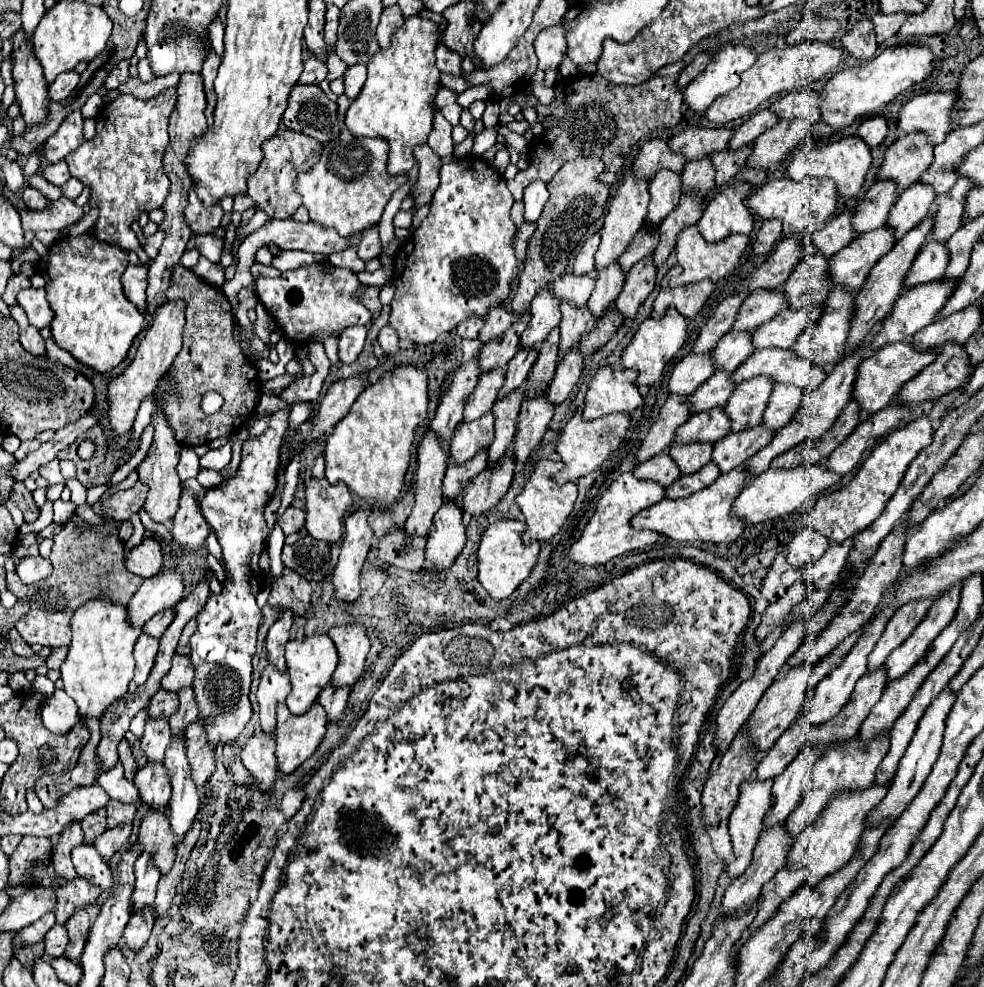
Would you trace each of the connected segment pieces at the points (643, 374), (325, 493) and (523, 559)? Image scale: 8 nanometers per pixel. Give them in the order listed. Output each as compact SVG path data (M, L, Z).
M671 306L667 308L663 318L647 318L639 330L635 332L631 344L623 350L621 362L625 368L637 368L639 378L637 378L637 386L653 386L657 382L661 382L663 378L663 370L669 364L669 360L677 354L677 350L683 346L687 338L687 322L685 318Z
M313 480L307 484L307 522L305 528L315 540L325 540L335 544L343 532L343 520L351 512L353 494L343 482L329 484L323 480Z
M499 520L499 522L491 524L485 530L483 538L481 538L481 544L479 544L479 550L477 550L477 558L479 558L479 576L477 578L479 578L481 586L491 594L493 600L509 598L517 590L517 586L525 578L529 578L531 570L537 564L539 546L535 542L525 544L521 540L525 530L527 530L525 522L519 522L519 520Z

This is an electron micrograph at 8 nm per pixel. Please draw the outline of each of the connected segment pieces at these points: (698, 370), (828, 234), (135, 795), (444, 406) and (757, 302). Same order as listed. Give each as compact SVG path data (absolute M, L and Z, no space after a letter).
M687 354L675 368L669 380L671 394L693 394L701 382L709 380L715 374L711 354Z
M843 210L841 214L837 214L833 220L829 220L821 230L817 230L809 244L815 250L805 250L807 256L823 252L827 258L833 256L835 252L839 252L841 248L849 246L849 242L853 242L853 238L857 236L857 232L853 230L853 212L851 210Z
M117 764L115 768L111 768L109 772L101 774L97 778L97 782L101 784L101 788L109 794L109 798L121 802L121 804L129 804L129 806L139 806L141 800L139 800L139 792L135 788L133 782L129 782L125 776L123 776L123 766Z
M477 358L471 364L461 366L453 376L451 386L445 390L441 404L435 412L435 418L431 420L431 430L437 434L445 454L451 452L451 440L453 440L455 428L463 420L463 406L469 394L473 392L479 376L481 376L481 370L477 366Z
M755 290L745 298L733 330L755 330L787 306L787 298L781 290Z

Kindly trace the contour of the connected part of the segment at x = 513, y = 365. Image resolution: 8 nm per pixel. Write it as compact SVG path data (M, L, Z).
M519 350L519 352L513 356L513 360L509 362L507 374L505 374L505 384L503 384L503 388L499 390L497 400L505 398L505 394L517 390L517 388L527 380L527 374L529 374L529 370L533 368L535 360L537 360L537 352L535 352L535 350Z

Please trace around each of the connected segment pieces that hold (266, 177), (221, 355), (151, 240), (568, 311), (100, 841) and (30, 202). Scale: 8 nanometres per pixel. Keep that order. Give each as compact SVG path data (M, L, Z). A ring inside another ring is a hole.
M285 126L279 128L279 132L269 138L263 144L263 160L259 168L249 176L247 182L247 194L257 202L261 210L265 210L271 218L291 218L295 210L301 206L301 196L295 192L295 180L297 174L311 170L311 166L321 156L323 144L315 138L309 138L305 134L295 134L295 130L287 130Z
M177 264L173 268L171 284L169 284L165 296L169 300L183 298L187 302L187 310L185 310L187 324L185 324L185 330L183 330L183 350L177 354L173 366L169 368L169 372L165 375L173 378L173 390L166 395L162 395L159 391L159 382L155 392L156 395L161 396L164 411L171 418L171 428L175 432L177 442L183 444L183 446L197 446L197 444L209 444L211 440L221 438L221 436L235 434L237 428L241 428L249 420L249 416L253 414L255 404L257 404L257 394L261 394L261 384L259 384L259 376L257 376L255 366L249 362L249 358L243 356L241 348L233 342L233 316L231 316L231 306L229 306L225 294L221 290L209 286L207 282L201 282L193 272L185 270L181 264ZM207 390L215 390L225 398L223 410L213 414L213 416L205 416L201 406L199 406L201 396Z
M159 228L153 236L149 236L149 238L145 238L143 234L139 236L139 242L141 242L141 246L147 250L147 254L149 254L149 258L151 258L151 260L159 254L159 248L161 248L163 238L165 238L165 232L163 232L161 228Z
M561 302L561 314L563 314L563 320L559 324L559 330L561 330L559 362L573 346L581 344L585 334L589 334L595 328L595 318L587 308L573 308L569 302Z
M129 824L117 826L117 828L113 828L113 830L105 830L105 832L95 840L93 846L95 846L97 852L109 862L111 856L113 856L117 850L121 850L121 846L127 844L129 836L131 836L131 826L129 826Z
M27 186L27 188L23 190L23 200L25 200L25 204L27 204L31 210L45 210L45 208L51 204L39 190L35 190L35 188L31 188L31 186Z

